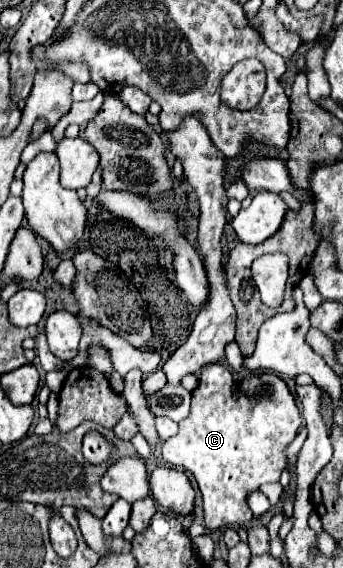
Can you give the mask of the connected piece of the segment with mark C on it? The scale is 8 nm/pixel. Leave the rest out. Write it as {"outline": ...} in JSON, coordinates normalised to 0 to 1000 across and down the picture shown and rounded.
{"outline":[[[630,639],[630,643],[595,646],[583,660],[583,678],[560,688],[554,731],[525,741],[519,766],[496,769],[472,783],[472,805],[484,815],[519,819],[566,836],[589,864],[595,914],[612,935],[630,935],[682,921],[723,921],[735,914],[735,900],[717,889],[717,871],[729,864],[746,864],[770,850],[799,850],[816,843],[816,833],[834,822],[834,787],[857,776],[880,748],[880,734],[857,710],[857,699],[845,695],[834,674],[816,664],[793,657],[764,657],[764,660],[735,660],[711,671],[694,671],[700,678],[694,702],[676,702],[676,688],[671,688],[676,671],[682,664],[653,643]]]}

